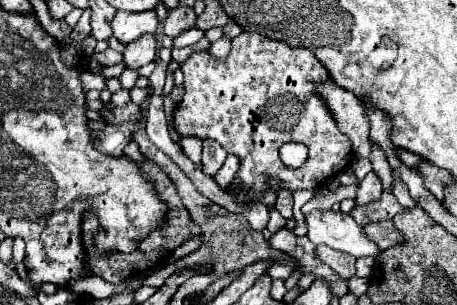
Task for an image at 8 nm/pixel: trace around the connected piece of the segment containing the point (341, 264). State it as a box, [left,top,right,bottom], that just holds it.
[316,245,356,279]

